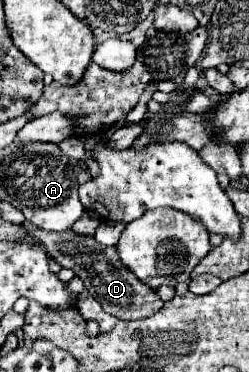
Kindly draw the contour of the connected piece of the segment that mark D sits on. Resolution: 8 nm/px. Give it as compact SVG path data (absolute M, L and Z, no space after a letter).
M31 230L33 238L41 242L51 258L55 258L63 268L71 268L83 282L87 292L103 306L105 312L121 318L121 320L141 320L155 314L163 300L143 282L139 282L119 260L115 246L101 246L91 236L79 236L73 230L67 232L45 232L45 230Z

